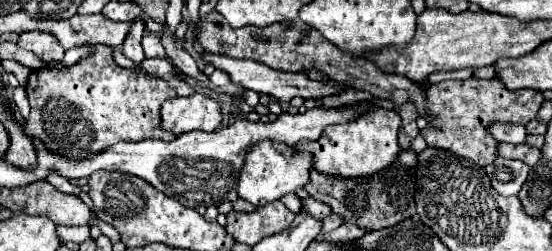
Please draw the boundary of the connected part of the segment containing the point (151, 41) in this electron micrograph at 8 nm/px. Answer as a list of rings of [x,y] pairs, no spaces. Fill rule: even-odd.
[[[154,33],[144,35],[142,47],[144,47],[144,55],[146,55],[146,57],[166,59],[166,51],[164,51],[164,45],[160,43],[160,37],[158,37],[158,35],[154,35]]]

